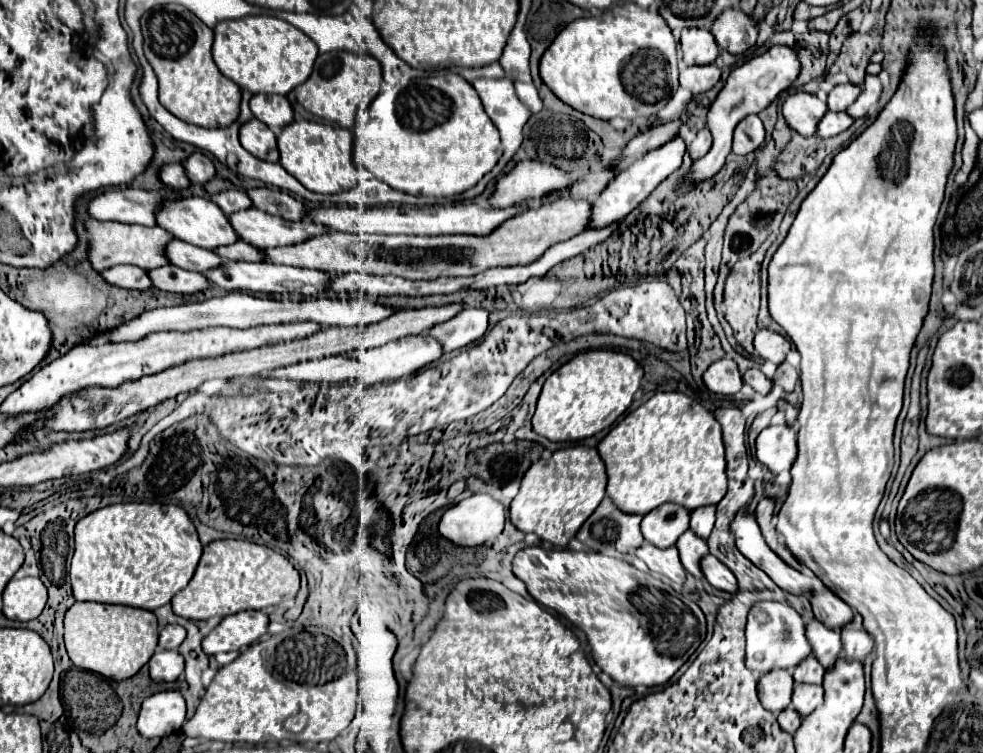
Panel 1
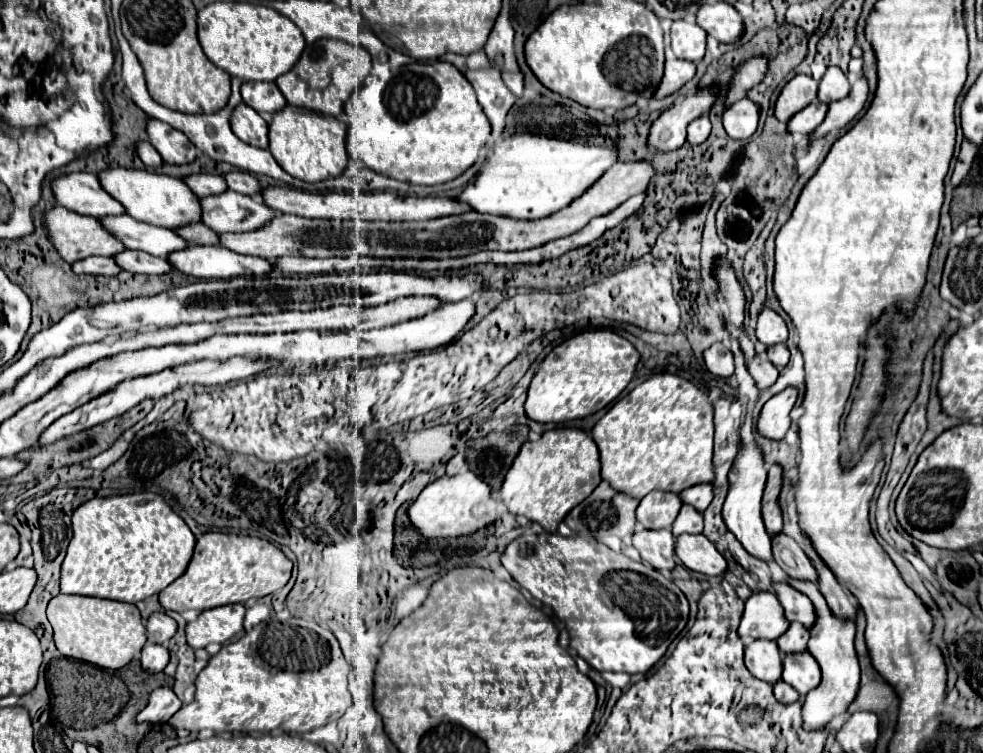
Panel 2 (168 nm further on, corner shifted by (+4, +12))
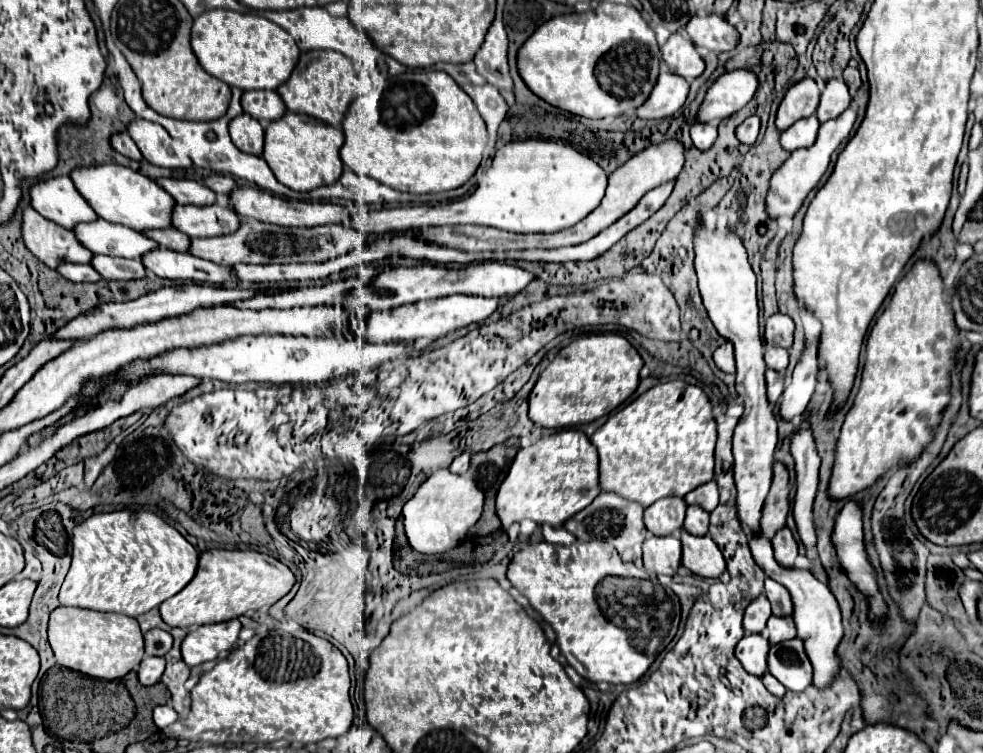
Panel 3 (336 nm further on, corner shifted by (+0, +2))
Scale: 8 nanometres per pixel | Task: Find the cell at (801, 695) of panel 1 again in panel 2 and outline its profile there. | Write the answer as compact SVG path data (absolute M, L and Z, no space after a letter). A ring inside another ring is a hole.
M809 651L801 653L781 653L783 659L783 681L797 689L801 697L805 697L813 687L821 681L821 671L817 669L817 661L811 657Z

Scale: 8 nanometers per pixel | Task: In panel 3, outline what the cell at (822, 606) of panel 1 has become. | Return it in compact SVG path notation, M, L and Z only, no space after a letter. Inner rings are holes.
M787 527L777 531L777 535L771 539L771 545L775 551L777 563L781 563L783 567L795 567L795 557L799 555L799 549L797 549L797 541L793 539Z

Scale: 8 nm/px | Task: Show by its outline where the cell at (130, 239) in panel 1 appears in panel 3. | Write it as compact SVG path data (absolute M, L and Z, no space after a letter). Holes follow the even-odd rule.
M33 207L23 211L23 241L27 249L51 269L61 263L89 263L93 259L93 253L75 237L75 231L67 231L65 227L41 217Z

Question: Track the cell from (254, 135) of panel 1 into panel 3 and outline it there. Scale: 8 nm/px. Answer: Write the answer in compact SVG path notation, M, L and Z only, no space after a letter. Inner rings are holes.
M239 115L229 123L229 133L231 139L235 143L235 147L239 147L243 153L251 153L251 155L263 155L263 139L265 139L265 131L261 127L261 123L257 119L253 119L251 115Z

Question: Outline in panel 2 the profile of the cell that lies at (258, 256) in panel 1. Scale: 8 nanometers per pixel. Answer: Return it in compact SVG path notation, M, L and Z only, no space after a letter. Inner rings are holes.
M189 223L181 229L173 229L179 237L183 237L189 245L217 245L217 233L209 231L201 223Z

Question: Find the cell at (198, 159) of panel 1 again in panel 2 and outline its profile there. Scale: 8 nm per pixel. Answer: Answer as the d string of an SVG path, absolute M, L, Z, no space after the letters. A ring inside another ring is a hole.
M155 119L147 121L147 139L159 151L165 163L183 165L191 163L197 155L195 145L181 131Z

